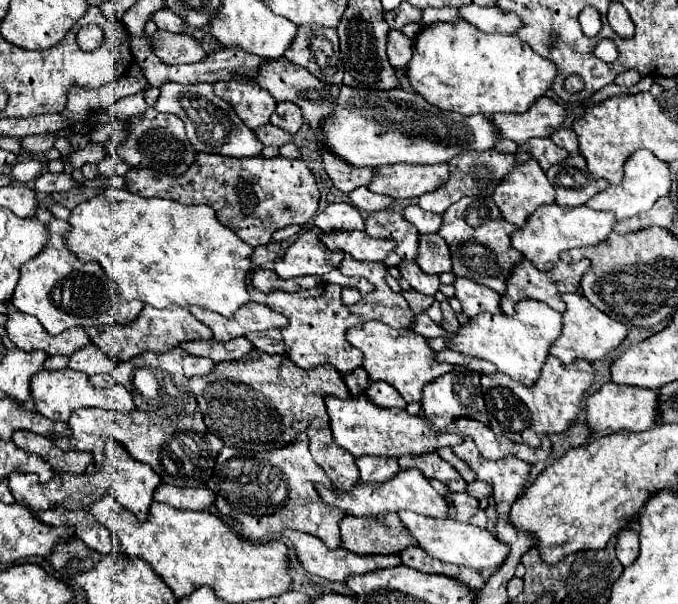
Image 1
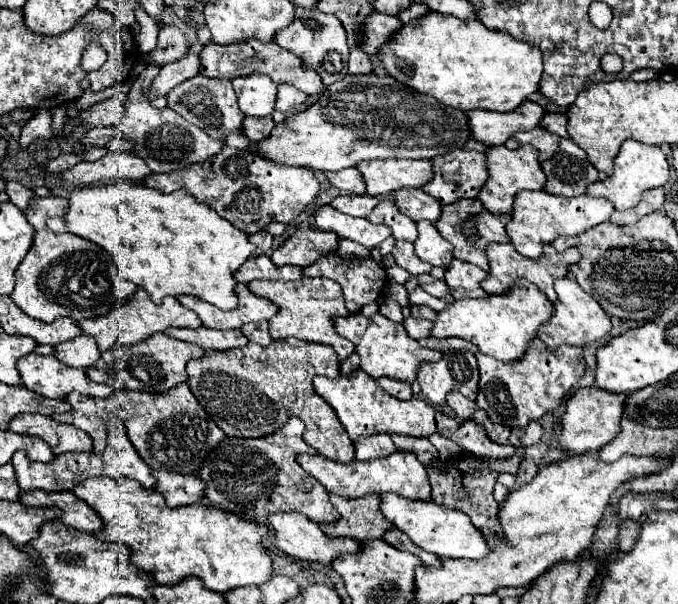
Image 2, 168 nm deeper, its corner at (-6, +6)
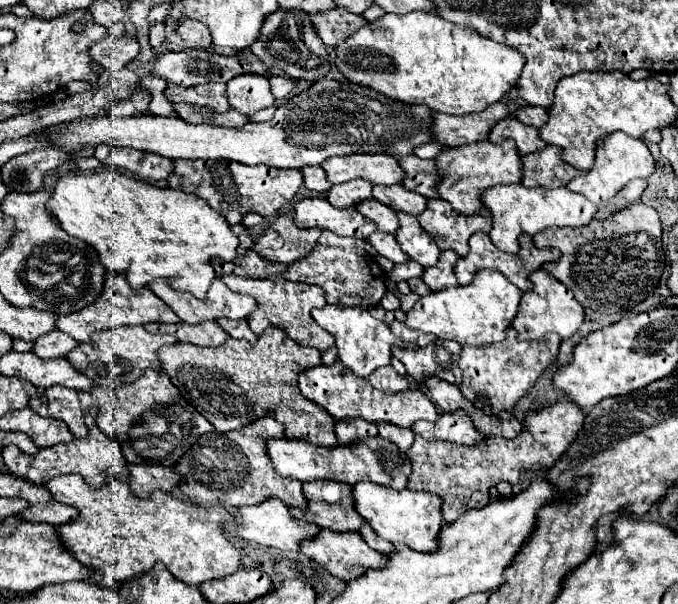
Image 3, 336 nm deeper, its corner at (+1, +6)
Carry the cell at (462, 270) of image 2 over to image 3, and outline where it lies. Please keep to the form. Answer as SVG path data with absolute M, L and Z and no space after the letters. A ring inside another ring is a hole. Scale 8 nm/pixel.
M441 251L439 261L433 267L425 267L421 279L433 291L439 291L439 289L445 289L445 287L455 287L457 279L455 279L455 273L453 273L453 265L457 263L457 259L459 259L459 255L455 255L455 251Z

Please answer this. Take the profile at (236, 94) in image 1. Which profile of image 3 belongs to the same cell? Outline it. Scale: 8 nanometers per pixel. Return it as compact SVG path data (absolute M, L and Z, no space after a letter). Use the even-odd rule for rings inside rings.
M237 75L227 83L229 105L243 115L253 115L275 103L269 89L269 79L265 75Z

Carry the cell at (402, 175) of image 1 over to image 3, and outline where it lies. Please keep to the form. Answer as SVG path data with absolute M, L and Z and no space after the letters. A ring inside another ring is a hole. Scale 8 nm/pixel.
M385 153L379 155L343 155L343 157L331 157L327 163L321 165L327 173L327 179L331 183L347 183L351 179L365 179L373 185L395 185L401 183L405 173L399 167L399 163Z

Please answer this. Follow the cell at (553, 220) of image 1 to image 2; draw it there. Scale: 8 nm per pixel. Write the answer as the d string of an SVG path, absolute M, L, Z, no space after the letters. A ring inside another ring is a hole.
M522 191L514 201L512 221L506 225L506 233L512 239L512 245L518 253L530 259L540 259L544 245L552 243L556 237L576 237L604 221L610 221L614 205L602 197L558 197L546 191Z

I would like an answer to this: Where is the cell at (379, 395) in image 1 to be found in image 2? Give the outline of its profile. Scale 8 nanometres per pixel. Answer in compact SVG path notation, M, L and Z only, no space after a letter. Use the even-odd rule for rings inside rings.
M382 377L382 379L378 379L378 385L380 385L388 395L392 395L392 397L396 397L396 399L402 399L402 401L412 399L412 389L410 389L408 383L402 383L402 381L390 379L390 377Z

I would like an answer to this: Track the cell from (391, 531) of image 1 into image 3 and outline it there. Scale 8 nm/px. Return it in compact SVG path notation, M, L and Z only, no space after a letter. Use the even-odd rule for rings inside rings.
M309 481L303 483L307 509L289 509L293 517L313 521L331 531L357 531L365 521L353 507L351 485L339 481Z

